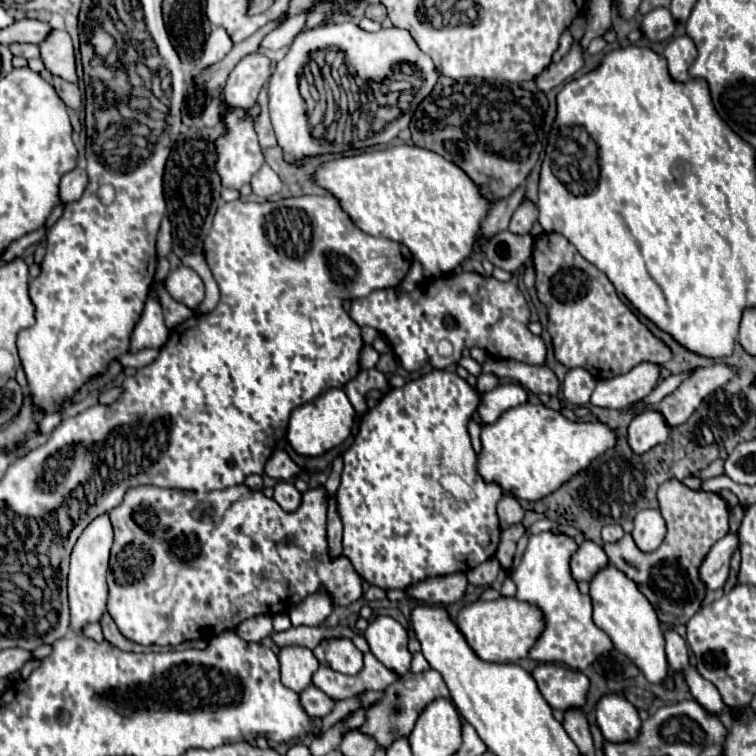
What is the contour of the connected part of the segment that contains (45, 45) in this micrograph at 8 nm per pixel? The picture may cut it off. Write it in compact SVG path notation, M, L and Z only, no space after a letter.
M52 29L50 37L40 45L42 61L46 71L58 75L66 81L76 81L76 63L74 63L74 47L72 39L64 29Z

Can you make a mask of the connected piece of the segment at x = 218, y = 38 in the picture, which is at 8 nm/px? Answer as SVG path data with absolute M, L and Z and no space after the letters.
M214 27L208 41L206 41L206 45L204 45L204 55L200 59L200 65L208 67L208 65L220 61L232 49L232 45L234 43L230 41L230 35L226 33L226 29Z

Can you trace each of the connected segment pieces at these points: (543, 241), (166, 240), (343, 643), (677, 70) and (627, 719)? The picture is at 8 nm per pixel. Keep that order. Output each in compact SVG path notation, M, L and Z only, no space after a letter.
M540 233L538 237L534 237L532 259L534 259L534 269L536 269L538 299L548 307L548 331L554 343L554 355L564 367L568 369L582 367L594 379L610 379L610 377L630 371L640 361L652 361L652 363L664 365L666 361L674 357L670 347L662 339L652 335L650 329L632 313L632 309L620 301L610 279L592 263L588 263L576 251L576 247L570 241L566 241L562 235Z
M168 217L162 219L156 247L158 247L158 257L168 257L168 253L172 251L172 227L170 227Z
M330 637L320 641L314 649L320 665L326 665L338 673L356 675L362 669L362 653L348 637Z
M688 35L674 37L664 49L664 57L668 61L668 71L670 71L672 79L684 83L690 79L688 67L696 59L696 45L694 45L694 41L690 41Z
M604 695L596 707L596 721L606 741L630 741L642 725L638 711L620 695Z

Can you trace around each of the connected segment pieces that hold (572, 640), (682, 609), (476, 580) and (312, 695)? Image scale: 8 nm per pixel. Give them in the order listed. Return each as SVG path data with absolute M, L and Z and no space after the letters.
M550 531L532 535L518 567L510 573L510 577L518 587L516 599L540 607L546 619L546 629L528 657L540 663L558 661L566 667L584 671L598 655L610 651L614 645L610 637L592 623L592 601L588 595L578 591L576 581L570 575L568 559L574 551L576 543L568 535L552 535Z
M678 479L664 481L658 491L670 495L670 511L662 511L668 529L662 545L652 553L642 553L626 533L620 541L606 543L604 551L610 557L610 563L638 585L640 593L652 603L658 619L668 627L676 627L688 623L700 609L698 595L702 603L706 589L698 581L698 567L708 549L728 533L728 509L720 495L690 491Z
M490 557L490 561L484 561L482 565L470 569L470 573L466 573L466 575L468 575L468 581L470 581L472 585L488 587L488 585L492 585L492 583L496 581L500 569L502 569L502 567L500 567L500 561L498 561L496 557Z
M314 685L306 687L298 697L302 709L306 709L306 715L310 717L326 717L334 707L334 701Z

